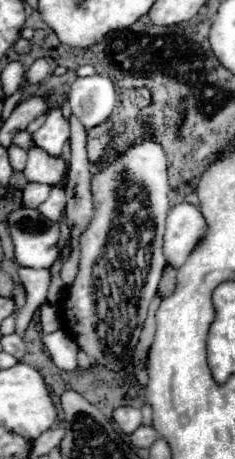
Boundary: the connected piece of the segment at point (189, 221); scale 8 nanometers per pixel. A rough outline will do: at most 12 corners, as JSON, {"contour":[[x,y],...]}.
{"contour":[[198,206],[170,210],[164,256],[180,268],[206,234]]}

